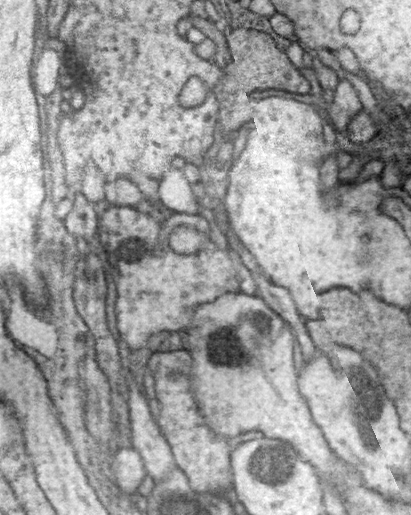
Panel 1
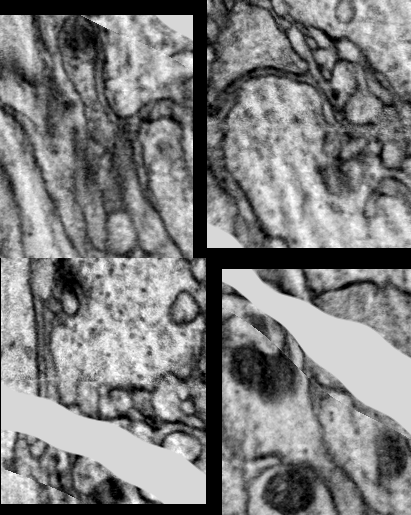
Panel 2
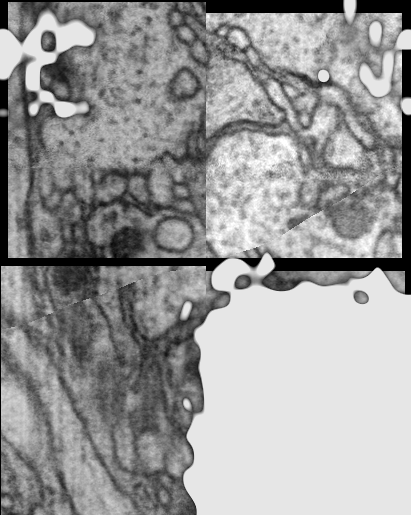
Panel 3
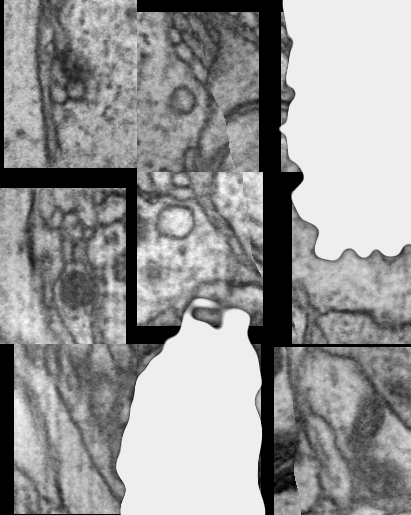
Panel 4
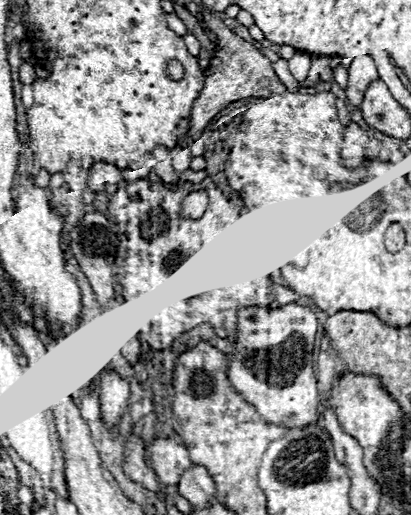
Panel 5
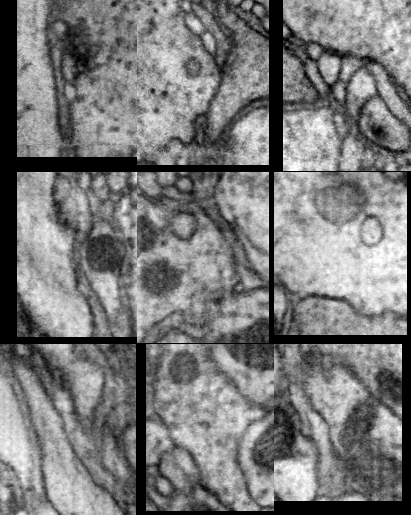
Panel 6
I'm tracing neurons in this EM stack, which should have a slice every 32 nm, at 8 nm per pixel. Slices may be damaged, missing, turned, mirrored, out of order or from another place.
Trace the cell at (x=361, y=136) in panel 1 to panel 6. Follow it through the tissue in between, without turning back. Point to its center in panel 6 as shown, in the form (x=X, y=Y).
(x=377, y=124)

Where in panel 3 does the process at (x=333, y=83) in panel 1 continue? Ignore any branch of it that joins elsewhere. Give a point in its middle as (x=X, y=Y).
(x=307, y=103)

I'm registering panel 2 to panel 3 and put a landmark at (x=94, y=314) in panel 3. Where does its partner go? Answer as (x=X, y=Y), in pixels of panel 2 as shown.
(x=68, y=91)

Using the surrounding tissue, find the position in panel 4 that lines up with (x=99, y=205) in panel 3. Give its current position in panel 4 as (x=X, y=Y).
(x=99, y=226)

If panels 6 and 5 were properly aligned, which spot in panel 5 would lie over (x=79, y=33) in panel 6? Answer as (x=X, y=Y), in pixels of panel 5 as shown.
(x=37, y=38)

